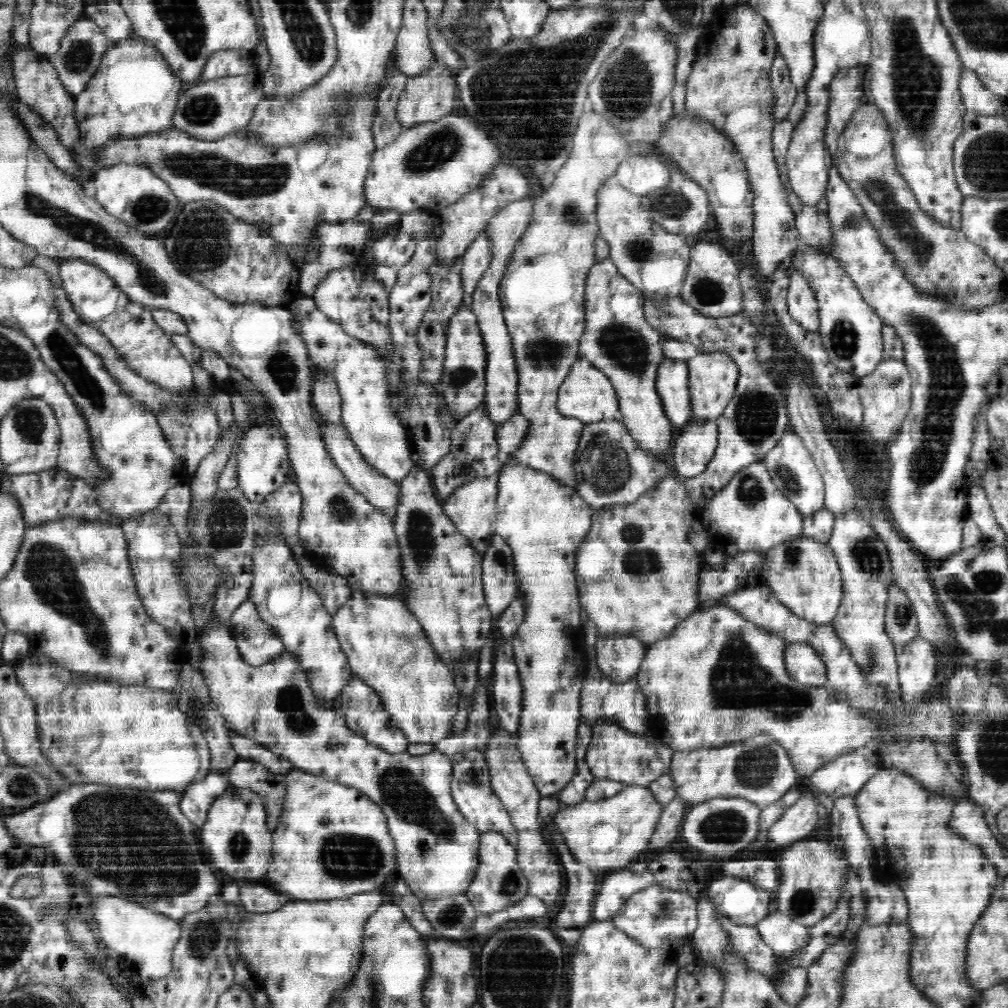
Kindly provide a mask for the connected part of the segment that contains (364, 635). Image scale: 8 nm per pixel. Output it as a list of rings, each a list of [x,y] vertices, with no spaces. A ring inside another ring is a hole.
[[[353,591],[350,598],[332,615],[332,626],[344,655],[347,655],[352,673],[383,696],[383,705],[392,716],[392,721],[400,728],[400,731],[407,735],[408,742],[412,744],[435,743],[452,733],[460,697],[454,682],[455,677],[450,674],[451,668],[448,668],[447,664],[446,666],[442,664],[444,660],[434,647],[434,643],[427,638],[422,623],[407,609],[400,598]],[[402,648],[410,654],[408,656],[410,660],[404,664],[396,664],[394,656]]]

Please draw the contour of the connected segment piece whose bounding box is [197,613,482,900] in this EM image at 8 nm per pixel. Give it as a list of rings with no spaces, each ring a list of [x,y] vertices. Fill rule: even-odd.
[[[216,613],[210,616],[208,624],[198,630],[197,644],[202,651],[198,663],[206,689],[209,690],[209,702],[226,719],[228,729],[264,745],[270,752],[289,760],[296,769],[324,777],[329,781],[343,783],[348,787],[355,787],[372,802],[379,804],[383,813],[387,815],[388,830],[395,842],[396,872],[404,878],[410,890],[419,899],[448,898],[448,895],[466,892],[478,870],[482,833],[466,820],[453,800],[451,757],[436,750],[418,756],[382,752],[378,746],[372,746],[363,735],[348,730],[345,718],[339,716],[335,709],[317,706],[306,674],[292,654],[285,652],[260,668],[250,668],[242,659],[226,623],[220,623],[214,616]]]

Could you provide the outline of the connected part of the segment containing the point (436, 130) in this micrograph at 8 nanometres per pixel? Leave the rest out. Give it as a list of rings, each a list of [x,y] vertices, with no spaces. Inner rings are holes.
[[[450,113],[434,122],[404,128],[394,142],[376,148],[367,181],[364,182],[368,206],[373,210],[384,209],[401,214],[410,211],[430,212],[435,207],[446,209],[446,206],[460,201],[468,193],[482,188],[484,182],[490,180],[498,166],[503,164],[502,153],[492,144],[488,134],[480,130],[478,123],[470,122],[468,117],[470,116]]]

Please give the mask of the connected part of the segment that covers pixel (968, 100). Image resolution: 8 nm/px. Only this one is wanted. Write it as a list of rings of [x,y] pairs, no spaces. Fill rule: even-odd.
[[[963,69],[959,80],[959,91],[963,94],[964,108],[978,114],[996,115],[1006,112],[999,95],[990,91],[983,85],[982,79],[974,70]]]

